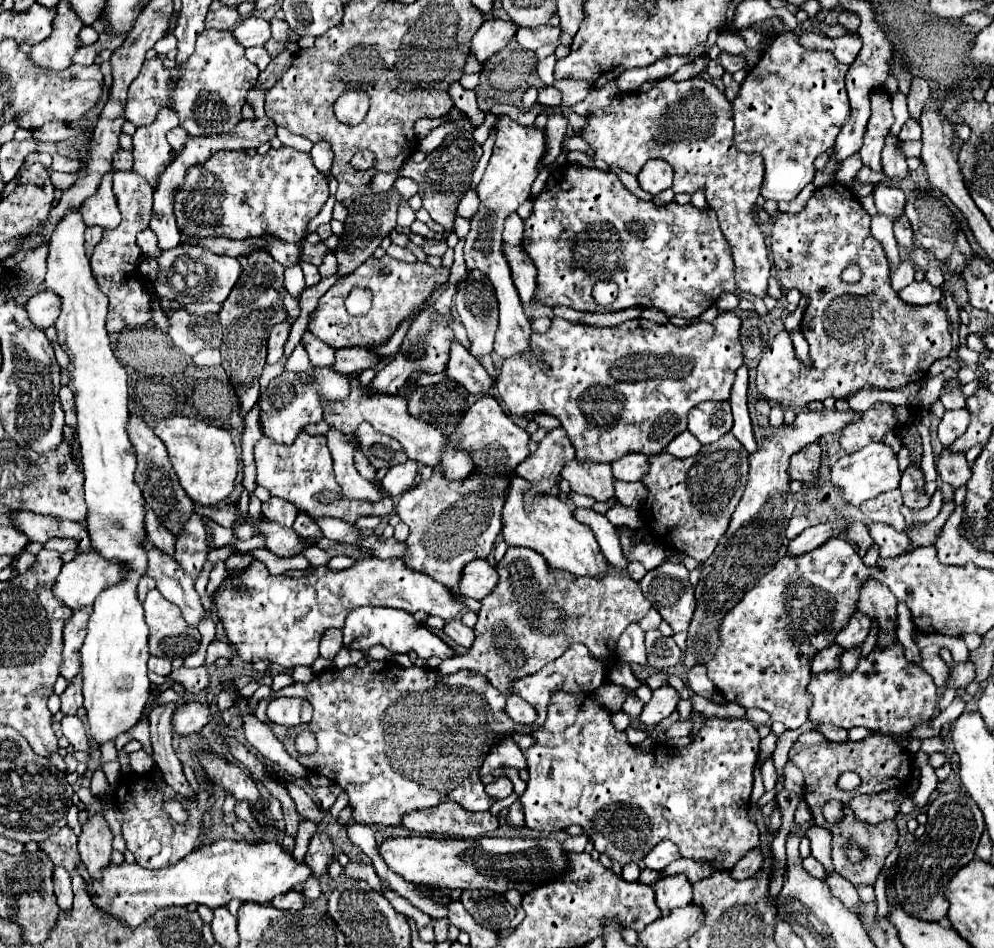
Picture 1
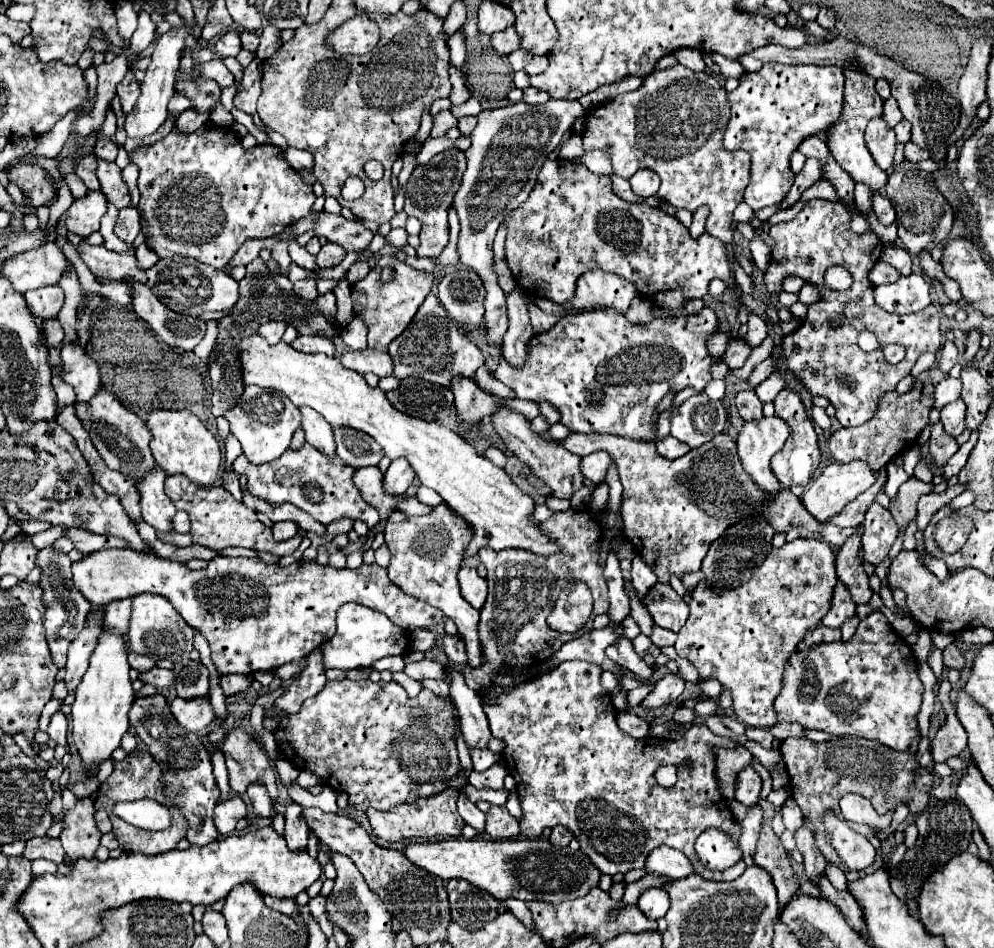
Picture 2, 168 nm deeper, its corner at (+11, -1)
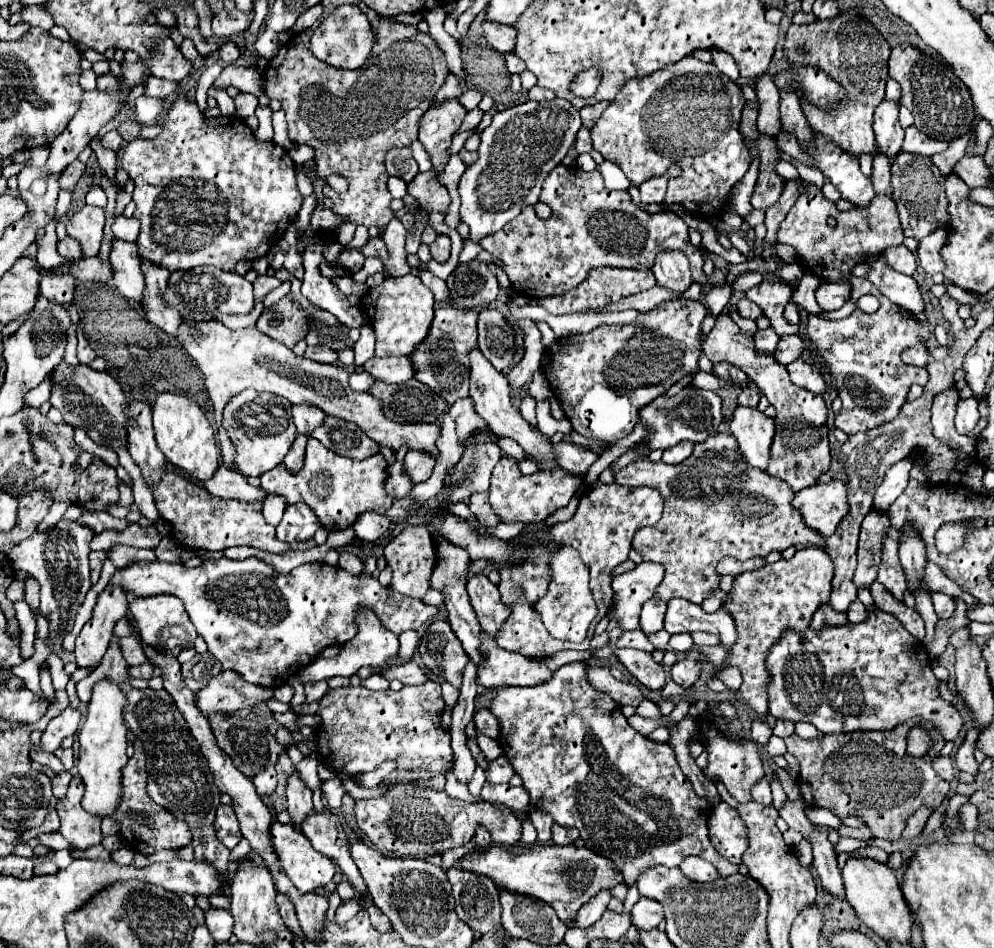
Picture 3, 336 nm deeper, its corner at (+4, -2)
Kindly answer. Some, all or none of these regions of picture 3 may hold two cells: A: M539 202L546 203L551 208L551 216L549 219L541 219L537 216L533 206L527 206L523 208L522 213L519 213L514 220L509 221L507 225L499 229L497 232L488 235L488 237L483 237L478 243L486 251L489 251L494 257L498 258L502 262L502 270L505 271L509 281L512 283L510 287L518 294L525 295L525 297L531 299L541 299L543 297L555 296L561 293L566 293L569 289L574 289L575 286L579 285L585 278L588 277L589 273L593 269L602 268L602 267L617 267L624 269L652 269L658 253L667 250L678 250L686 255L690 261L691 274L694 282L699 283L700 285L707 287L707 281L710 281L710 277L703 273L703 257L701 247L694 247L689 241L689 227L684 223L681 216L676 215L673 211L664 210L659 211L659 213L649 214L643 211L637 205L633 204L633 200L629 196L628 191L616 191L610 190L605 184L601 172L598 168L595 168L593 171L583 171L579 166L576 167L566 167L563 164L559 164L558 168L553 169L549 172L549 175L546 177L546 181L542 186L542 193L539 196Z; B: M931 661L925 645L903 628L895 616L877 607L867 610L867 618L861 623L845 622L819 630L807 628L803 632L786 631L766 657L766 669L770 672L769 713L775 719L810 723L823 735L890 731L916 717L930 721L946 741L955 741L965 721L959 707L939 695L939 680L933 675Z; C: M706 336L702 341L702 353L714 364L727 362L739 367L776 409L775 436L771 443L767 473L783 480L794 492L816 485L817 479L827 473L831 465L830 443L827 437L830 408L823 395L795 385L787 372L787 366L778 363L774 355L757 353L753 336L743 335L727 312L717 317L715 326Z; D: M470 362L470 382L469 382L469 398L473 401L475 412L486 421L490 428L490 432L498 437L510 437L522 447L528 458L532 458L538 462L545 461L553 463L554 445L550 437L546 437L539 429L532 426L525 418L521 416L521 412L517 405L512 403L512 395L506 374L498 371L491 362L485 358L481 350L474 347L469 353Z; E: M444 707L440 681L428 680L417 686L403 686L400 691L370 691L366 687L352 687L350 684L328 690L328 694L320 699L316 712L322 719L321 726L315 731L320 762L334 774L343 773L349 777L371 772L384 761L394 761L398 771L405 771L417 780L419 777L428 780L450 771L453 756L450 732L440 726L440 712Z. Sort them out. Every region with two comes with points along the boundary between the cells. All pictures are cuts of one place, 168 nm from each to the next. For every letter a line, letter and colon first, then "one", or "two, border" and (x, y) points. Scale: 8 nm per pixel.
A: one
B: one
C: one
D: one
E: one

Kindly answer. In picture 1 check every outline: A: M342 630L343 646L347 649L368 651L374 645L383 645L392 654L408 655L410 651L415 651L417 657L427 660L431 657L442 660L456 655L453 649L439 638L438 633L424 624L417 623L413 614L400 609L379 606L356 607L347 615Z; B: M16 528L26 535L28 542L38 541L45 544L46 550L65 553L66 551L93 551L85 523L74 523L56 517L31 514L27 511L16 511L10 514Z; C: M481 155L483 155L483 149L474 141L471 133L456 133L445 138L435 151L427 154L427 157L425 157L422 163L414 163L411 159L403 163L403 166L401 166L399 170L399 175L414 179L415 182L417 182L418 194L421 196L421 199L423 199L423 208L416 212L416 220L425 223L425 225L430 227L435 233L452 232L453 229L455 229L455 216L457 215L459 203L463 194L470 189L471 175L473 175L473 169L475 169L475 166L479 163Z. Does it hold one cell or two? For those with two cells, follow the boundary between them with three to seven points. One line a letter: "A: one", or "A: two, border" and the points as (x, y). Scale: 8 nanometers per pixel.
A: one
B: two, border (45, 544), (52, 537), (64, 537), (71, 538), (80, 547)
C: two, border (423, 208), (433, 219), (444, 231)

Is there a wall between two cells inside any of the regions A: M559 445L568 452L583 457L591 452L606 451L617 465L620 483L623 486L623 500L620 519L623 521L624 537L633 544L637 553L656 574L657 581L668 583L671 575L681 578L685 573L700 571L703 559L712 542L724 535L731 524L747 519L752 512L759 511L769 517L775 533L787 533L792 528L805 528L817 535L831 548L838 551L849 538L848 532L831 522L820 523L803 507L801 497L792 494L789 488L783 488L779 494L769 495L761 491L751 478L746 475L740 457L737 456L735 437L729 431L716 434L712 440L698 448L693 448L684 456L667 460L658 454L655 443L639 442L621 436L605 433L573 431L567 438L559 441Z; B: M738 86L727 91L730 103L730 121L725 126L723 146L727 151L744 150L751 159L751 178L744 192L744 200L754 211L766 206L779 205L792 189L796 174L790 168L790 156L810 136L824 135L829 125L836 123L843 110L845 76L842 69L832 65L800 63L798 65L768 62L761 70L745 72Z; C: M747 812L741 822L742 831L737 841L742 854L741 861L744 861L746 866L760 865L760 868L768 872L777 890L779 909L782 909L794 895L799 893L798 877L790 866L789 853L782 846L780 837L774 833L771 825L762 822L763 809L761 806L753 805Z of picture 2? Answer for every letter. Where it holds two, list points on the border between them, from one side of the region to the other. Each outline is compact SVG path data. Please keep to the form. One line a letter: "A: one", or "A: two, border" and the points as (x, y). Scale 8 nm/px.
A: one
B: one
C: two, border (762, 822), (755, 851), (752, 854), (755, 864)

